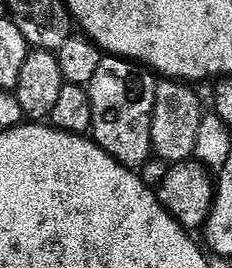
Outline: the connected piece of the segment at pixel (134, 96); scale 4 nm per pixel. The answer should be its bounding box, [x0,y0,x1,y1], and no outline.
[86,55,155,168]

